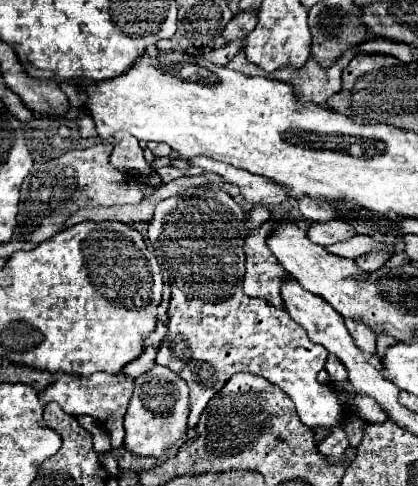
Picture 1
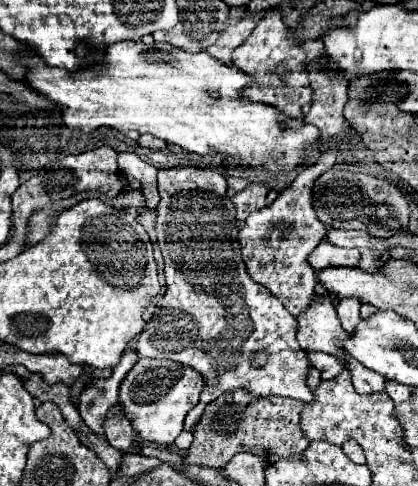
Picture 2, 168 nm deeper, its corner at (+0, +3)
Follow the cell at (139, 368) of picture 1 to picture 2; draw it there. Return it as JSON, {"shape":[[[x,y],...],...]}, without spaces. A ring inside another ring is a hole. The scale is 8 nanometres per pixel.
{"shape":[[[128,349],[120,363],[112,369],[112,375],[108,379],[94,379],[92,385],[88,385],[82,395],[80,395],[80,401],[78,401],[78,411],[82,415],[82,419],[86,421],[86,425],[100,437],[104,437],[104,429],[102,429],[102,423],[104,423],[104,417],[106,417],[106,411],[118,401],[118,387],[120,387],[120,381],[126,377],[128,369],[132,367],[132,363],[140,359],[140,355],[134,351],[134,349]]]}

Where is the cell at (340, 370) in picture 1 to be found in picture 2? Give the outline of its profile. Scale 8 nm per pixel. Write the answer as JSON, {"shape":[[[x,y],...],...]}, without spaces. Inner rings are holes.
{"shape":[[[308,353],[308,359],[310,359],[312,367],[316,367],[322,373],[322,381],[332,379],[344,371],[344,365],[328,353]]]}

